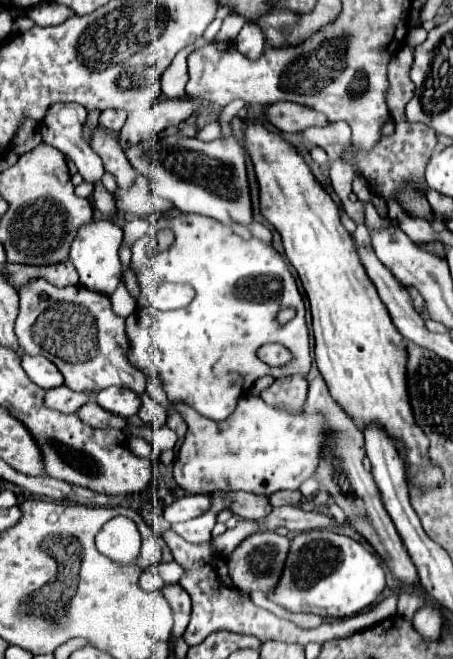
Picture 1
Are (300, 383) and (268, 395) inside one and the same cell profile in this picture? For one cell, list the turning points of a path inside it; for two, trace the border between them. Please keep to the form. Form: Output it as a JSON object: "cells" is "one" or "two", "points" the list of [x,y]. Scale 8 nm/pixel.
{"cells":"one","points":[[288,398]]}

